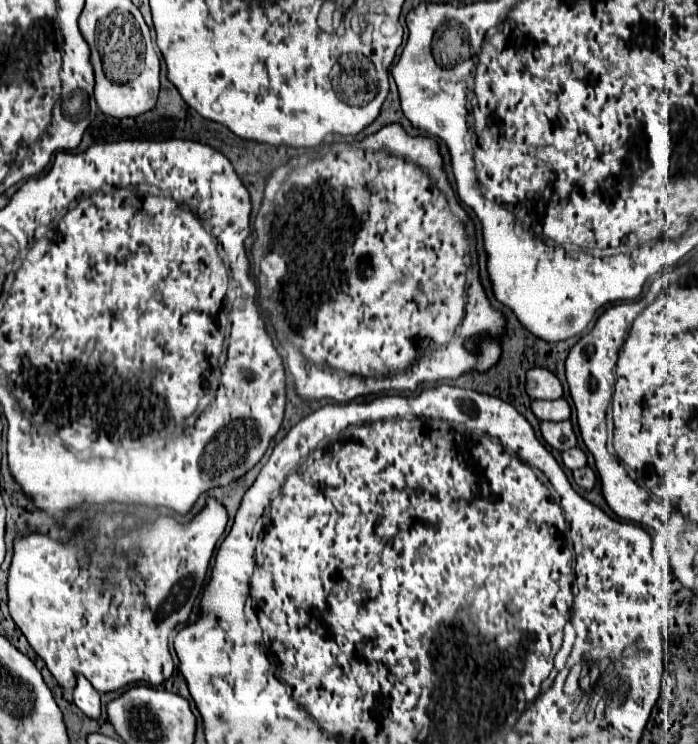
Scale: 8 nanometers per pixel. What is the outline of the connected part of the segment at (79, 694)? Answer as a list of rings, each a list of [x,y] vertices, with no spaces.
[[[78,676],[78,684],[74,688],[74,702],[88,718],[100,716],[100,694],[84,676]]]

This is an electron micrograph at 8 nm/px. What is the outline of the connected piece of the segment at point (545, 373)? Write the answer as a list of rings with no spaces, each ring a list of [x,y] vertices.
[[[532,368],[526,374],[526,392],[532,400],[556,400],[562,398],[560,380],[546,368]]]

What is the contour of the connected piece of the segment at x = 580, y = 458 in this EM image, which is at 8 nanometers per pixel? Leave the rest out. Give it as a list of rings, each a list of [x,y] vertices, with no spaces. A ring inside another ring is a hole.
[[[572,448],[562,452],[562,462],[566,468],[576,470],[576,468],[584,468],[586,466],[586,454],[580,448]]]

